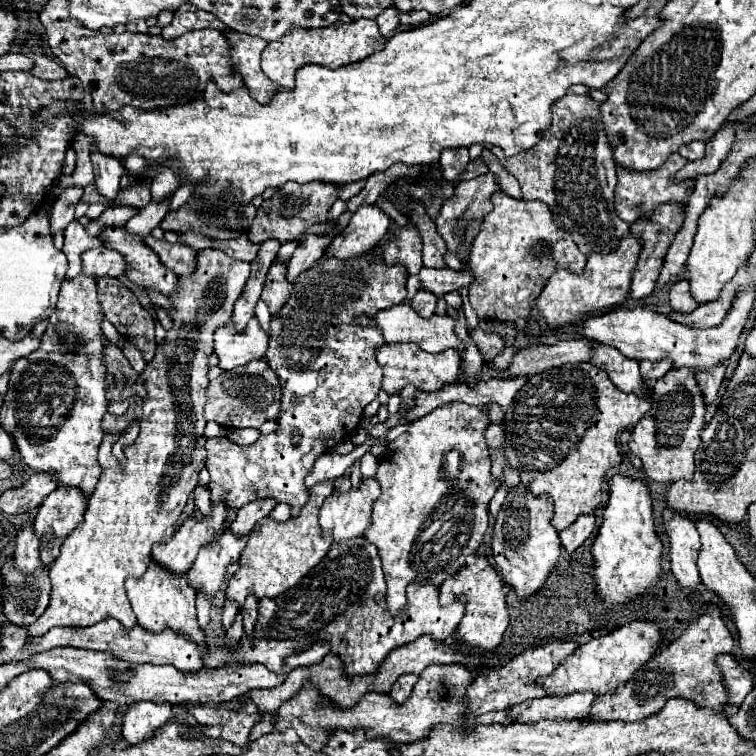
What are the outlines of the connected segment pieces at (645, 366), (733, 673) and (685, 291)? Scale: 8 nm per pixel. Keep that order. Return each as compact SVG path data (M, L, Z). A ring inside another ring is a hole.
M659 360L659 362L641 362L641 376L645 382L655 384L659 378L663 378L671 370L669 360Z
M733 654L717 656L717 666L723 674L723 684L727 690L727 706L739 706L747 692L753 688L753 674L747 672Z
M679 280L671 286L669 304L675 312L683 312L683 314L691 314L697 308L697 302L693 300L693 296L689 292L689 282L687 280Z

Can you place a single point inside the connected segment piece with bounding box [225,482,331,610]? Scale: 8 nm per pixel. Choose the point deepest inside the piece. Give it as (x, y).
(278, 554)

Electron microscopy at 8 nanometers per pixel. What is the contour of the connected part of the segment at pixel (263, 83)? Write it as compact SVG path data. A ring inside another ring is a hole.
M255 70L255 76L243 76L245 78L245 86L253 92L253 96L259 102L267 102L271 92L277 90L277 86L273 82L267 80L267 76L263 74L263 70Z

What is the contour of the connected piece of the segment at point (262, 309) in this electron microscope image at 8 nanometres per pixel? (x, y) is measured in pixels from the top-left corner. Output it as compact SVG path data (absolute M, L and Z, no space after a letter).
M259 300L255 308L255 315L260 323L261 328L268 334L270 329L271 313L268 306Z

